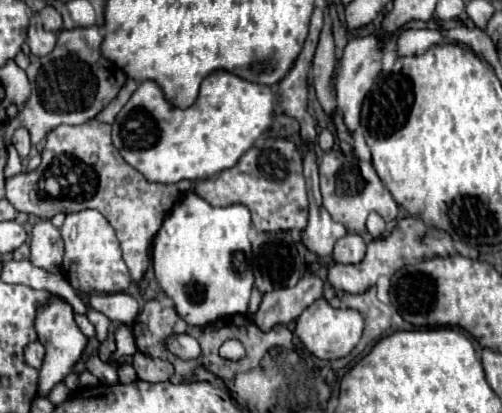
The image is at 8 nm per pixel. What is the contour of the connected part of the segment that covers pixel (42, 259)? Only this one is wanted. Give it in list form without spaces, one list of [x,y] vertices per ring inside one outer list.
[[[41,220],[31,232],[31,262],[47,272],[59,272],[63,258],[61,232],[49,220]]]

